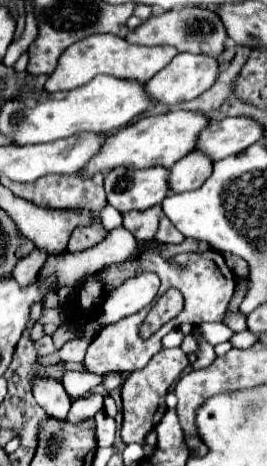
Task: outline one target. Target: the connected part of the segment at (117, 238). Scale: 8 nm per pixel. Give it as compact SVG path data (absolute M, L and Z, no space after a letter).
M116 228L108 234L108 238L104 242L100 242L98 246L94 248L88 248L84 252L66 252L66 254L60 254L60 256L52 256L44 262L44 268L38 272L38 278L40 280L48 280L48 278L54 278L54 290L60 290L64 286L76 286L78 282L82 282L82 278L86 278L86 274L92 274L94 270L110 264L110 262L124 262L132 252L134 252L134 246L138 246L136 238L124 228Z

